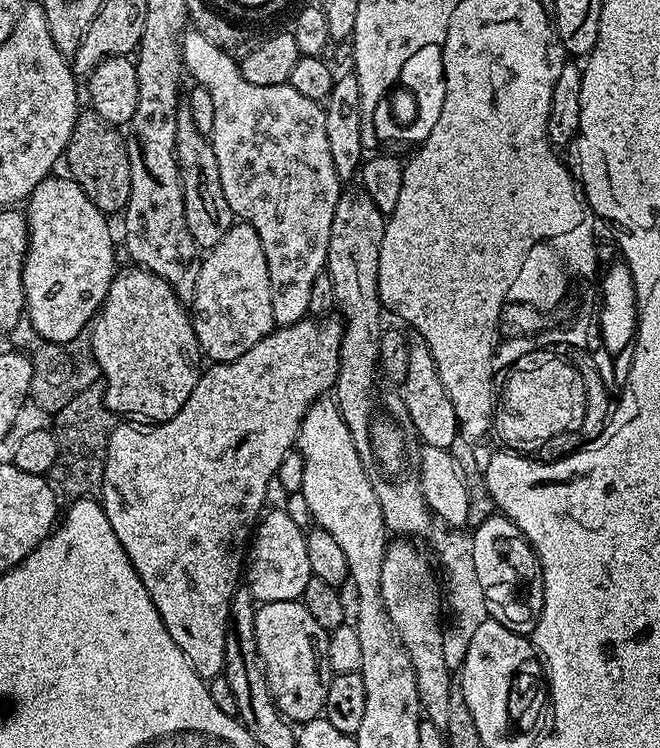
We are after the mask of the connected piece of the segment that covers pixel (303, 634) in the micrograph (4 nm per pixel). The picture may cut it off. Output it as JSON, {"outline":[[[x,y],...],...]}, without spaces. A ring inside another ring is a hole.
{"outline":[[[297,599],[261,603],[254,618],[254,638],[268,689],[285,720],[303,726],[317,719],[324,710],[330,679],[328,633]]]}

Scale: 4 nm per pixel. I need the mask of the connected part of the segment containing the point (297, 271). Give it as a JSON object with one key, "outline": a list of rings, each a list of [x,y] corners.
{"outline":[[[195,30],[185,31],[180,41],[180,53],[184,59],[187,75],[193,76],[199,87],[210,90],[210,98],[214,98],[214,126],[210,133],[210,139],[214,158],[218,158],[218,174],[222,178],[222,194],[226,194],[226,202],[230,206],[233,217],[240,219],[241,216],[248,223],[233,222],[230,230],[226,230],[226,234],[222,237],[222,242],[218,242],[218,246],[209,248],[203,253],[198,270],[198,286],[194,298],[190,302],[192,325],[201,353],[207,359],[209,356],[209,361],[223,362],[242,358],[242,354],[246,354],[246,350],[258,346],[258,342],[262,342],[262,338],[266,338],[272,333],[275,324],[287,326],[305,319],[309,315],[310,289],[314,287],[314,278],[318,278],[318,274],[325,271],[328,263],[330,226],[334,222],[334,206],[338,206],[342,181],[335,172],[334,161],[330,156],[329,141],[326,139],[324,109],[317,101],[298,94],[298,90],[294,90],[289,83],[278,86],[254,86],[254,82],[246,82],[246,78],[240,72],[237,60],[230,54],[226,54],[226,50],[214,46],[214,42],[206,42],[206,38],[202,38],[202,34],[198,34]]]}

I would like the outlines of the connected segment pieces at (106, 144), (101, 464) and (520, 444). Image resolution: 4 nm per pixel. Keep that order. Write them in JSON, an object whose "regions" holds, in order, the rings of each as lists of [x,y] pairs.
{"regions":[[[[91,110],[81,111],[76,117],[76,125],[70,134],[70,142],[62,157],[68,163],[67,175],[78,186],[82,186],[82,194],[98,206],[105,214],[123,213],[130,198],[130,158],[125,137],[120,136],[113,125],[107,124],[102,117]]],[[[91,386],[80,391],[73,391],[66,403],[54,415],[54,431],[58,442],[58,458],[54,458],[54,466],[48,471],[47,479],[57,493],[68,495],[68,498],[88,498],[99,489],[104,477],[106,466],[106,450],[108,439],[114,427],[114,413],[108,409],[104,401],[104,389],[100,386]]],[[[526,354],[515,359],[494,408],[494,436],[496,432],[501,445],[524,450],[527,444],[537,446],[554,435],[578,431],[586,415],[587,390],[577,365],[563,355]]]]}

